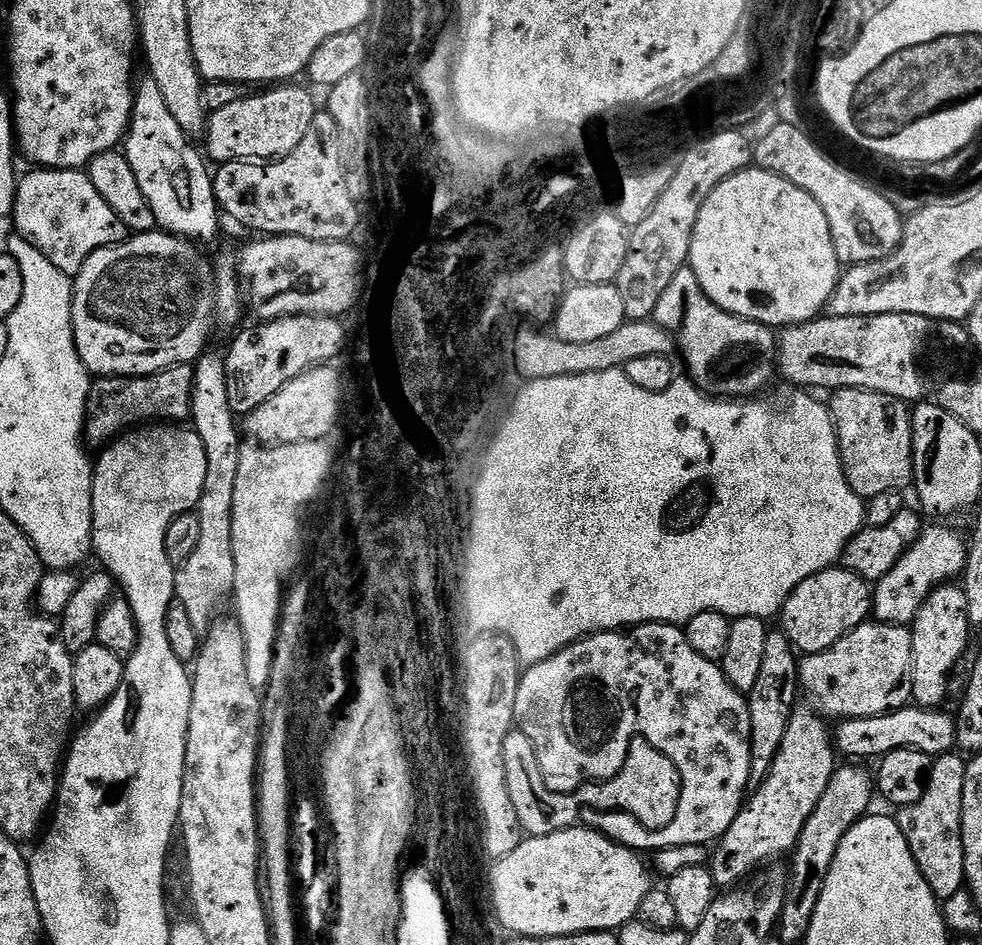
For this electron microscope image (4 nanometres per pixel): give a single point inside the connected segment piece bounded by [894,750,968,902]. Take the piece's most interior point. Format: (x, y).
(932, 827)

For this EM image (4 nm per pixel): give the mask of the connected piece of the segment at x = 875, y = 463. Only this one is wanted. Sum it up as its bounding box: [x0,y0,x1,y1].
[830,388,912,498]

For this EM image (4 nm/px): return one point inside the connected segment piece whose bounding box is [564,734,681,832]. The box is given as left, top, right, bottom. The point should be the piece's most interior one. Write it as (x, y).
(647, 788)

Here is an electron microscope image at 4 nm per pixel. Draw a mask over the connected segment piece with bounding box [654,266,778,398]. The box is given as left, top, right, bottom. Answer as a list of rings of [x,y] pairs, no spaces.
[[[683,267],[670,278],[670,286],[658,298],[656,323],[670,333],[676,340],[679,355],[684,355],[684,364],[688,367],[687,375],[696,387],[701,388],[713,398],[752,398],[760,392],[772,379],[778,376],[778,336],[767,324],[759,324],[757,320],[747,320],[741,316],[722,310],[704,293],[694,270]]]

